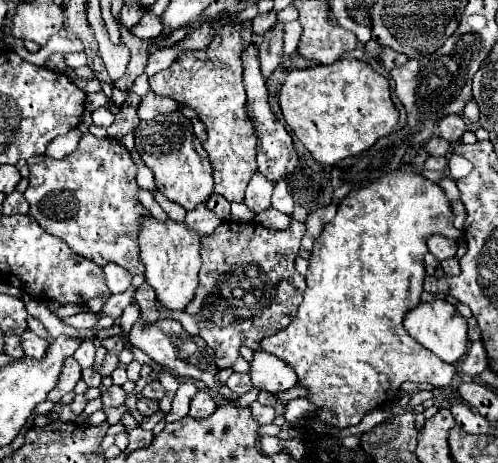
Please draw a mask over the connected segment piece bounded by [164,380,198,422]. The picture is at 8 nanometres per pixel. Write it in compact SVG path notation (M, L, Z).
M184 380L180 384L180 388L176 390L174 394L174 400L172 400L172 410L164 416L166 422L174 422L174 420L180 420L188 414L188 408L190 408L190 400L194 398L194 394L198 392L196 384L192 380Z

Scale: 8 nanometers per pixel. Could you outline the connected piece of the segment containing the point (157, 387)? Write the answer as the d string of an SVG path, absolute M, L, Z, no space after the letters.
M152 380L152 382L148 382L148 384L144 386L142 394L144 394L146 398L152 398L152 400L162 400L162 398L166 396L166 390L164 390L164 386L162 386L158 380Z

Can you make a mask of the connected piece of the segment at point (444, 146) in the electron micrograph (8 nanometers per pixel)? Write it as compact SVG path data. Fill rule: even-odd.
M432 136L430 142L426 144L428 148L428 154L434 154L434 156L444 156L448 150L450 150L450 142L442 136Z

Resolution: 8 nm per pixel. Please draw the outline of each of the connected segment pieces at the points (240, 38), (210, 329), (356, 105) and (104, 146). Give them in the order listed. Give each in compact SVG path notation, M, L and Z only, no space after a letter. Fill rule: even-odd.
M214 24L216 36L208 50L186 52L178 60L150 78L150 88L160 96L170 96L182 106L190 106L198 112L198 118L206 124L208 140L204 150L210 156L214 168L214 192L222 194L230 202L244 200L244 190L256 172L256 134L246 114L246 92L242 82L240 52L252 44L250 24L236 28L232 24Z
M292 220L286 230L270 230L254 222L222 222L208 238L202 240L200 284L196 288L196 298L186 306L186 312L192 316L204 316L198 322L200 338L214 350L218 368L230 368L240 356L242 346L262 350L262 338L284 330L296 316L306 288L306 280L294 268L304 230L304 222L298 220Z
M346 58L330 66L316 64L306 70L292 70L280 90L280 108L296 138L318 164L326 166L368 150L378 138L388 136L398 122L388 78L374 72L362 60Z
M90 132L82 134L78 148L62 158L44 156L40 164L30 166L30 186L24 192L24 198L30 204L30 216L52 236L64 240L72 252L84 256L98 266L116 262L130 270L130 274L144 274L144 264L138 258L138 220L148 210L136 200L136 166L130 158L130 152L114 138L96 138Z

